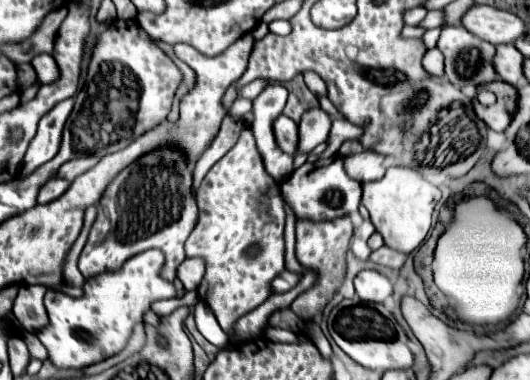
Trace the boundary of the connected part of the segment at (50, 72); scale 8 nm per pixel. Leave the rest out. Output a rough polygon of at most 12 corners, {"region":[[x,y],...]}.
{"region":[[50,54],[34,56],[32,66],[42,84],[60,76]]}

